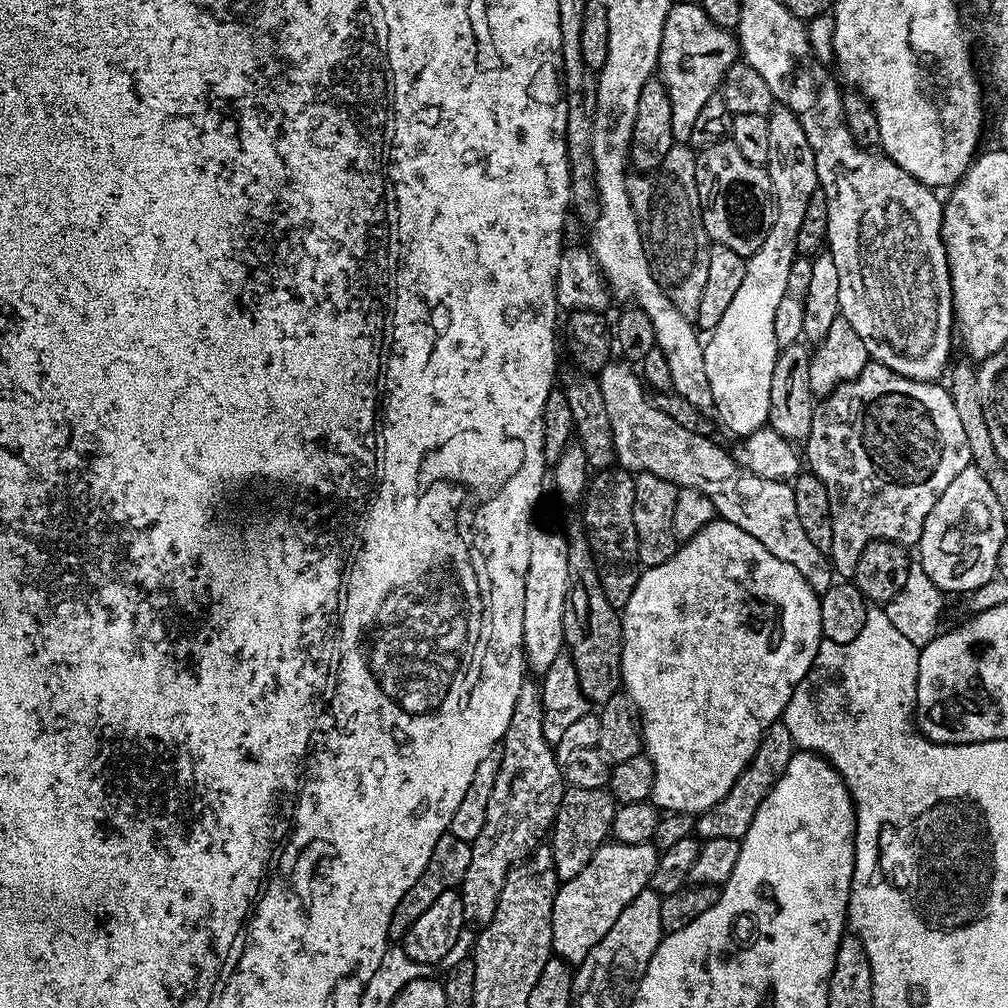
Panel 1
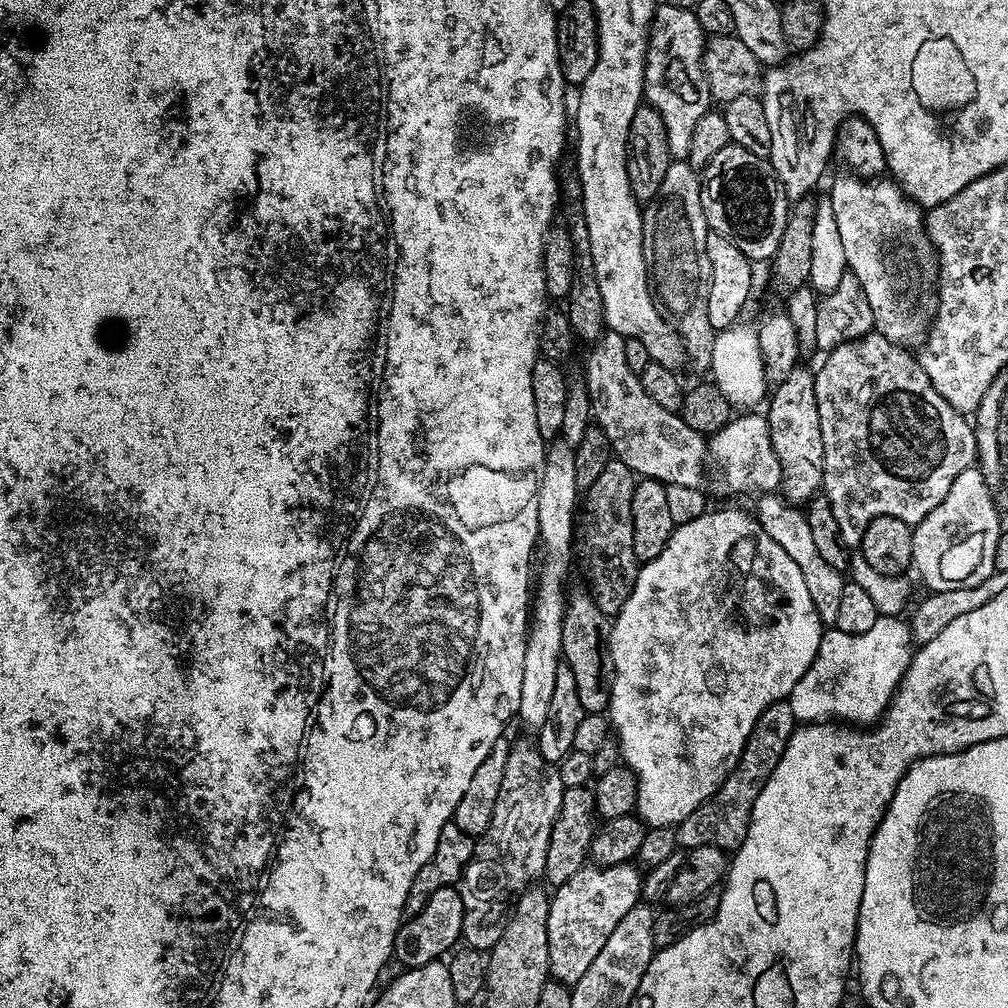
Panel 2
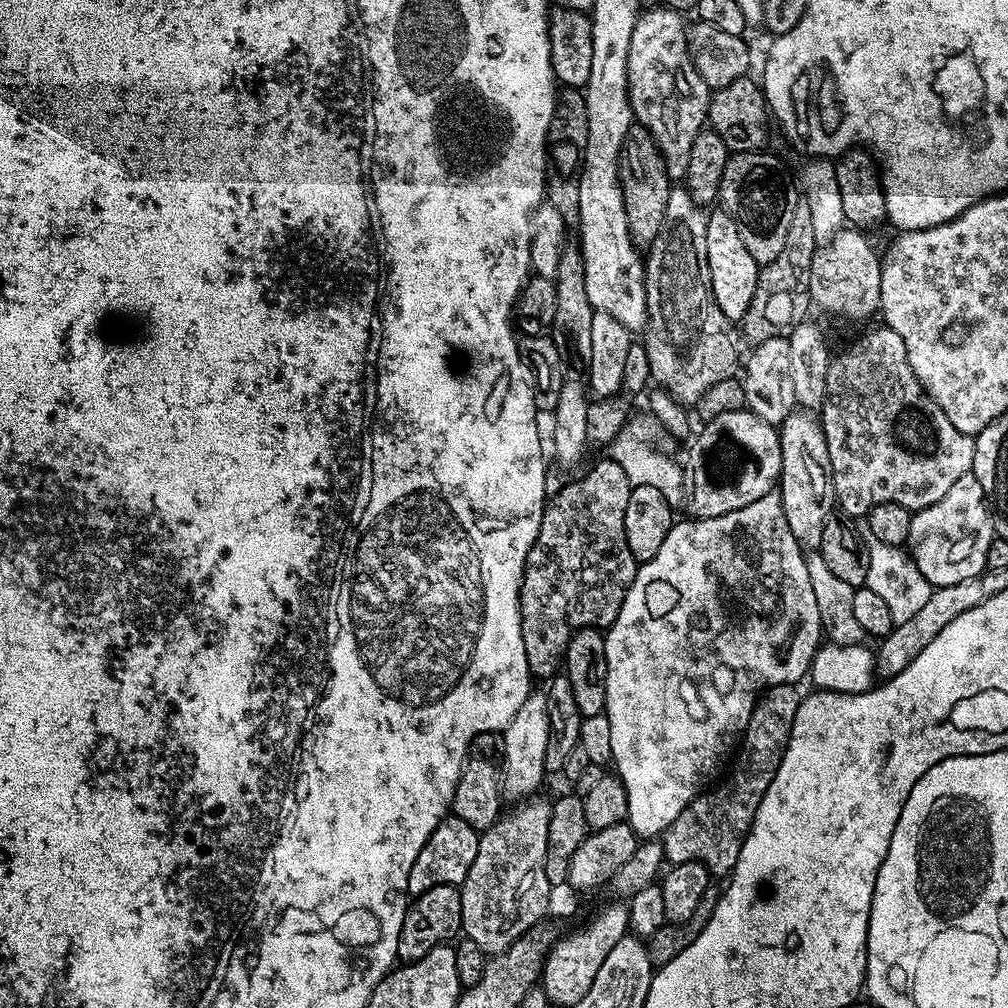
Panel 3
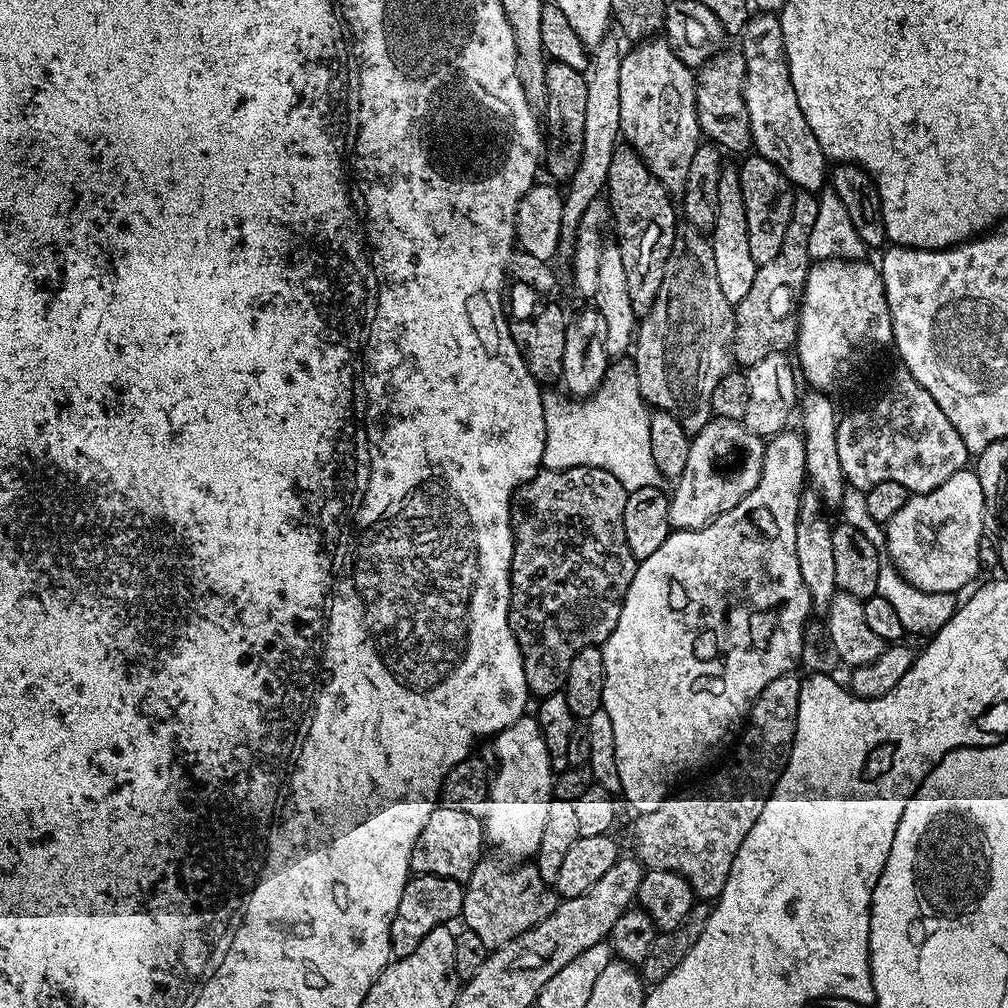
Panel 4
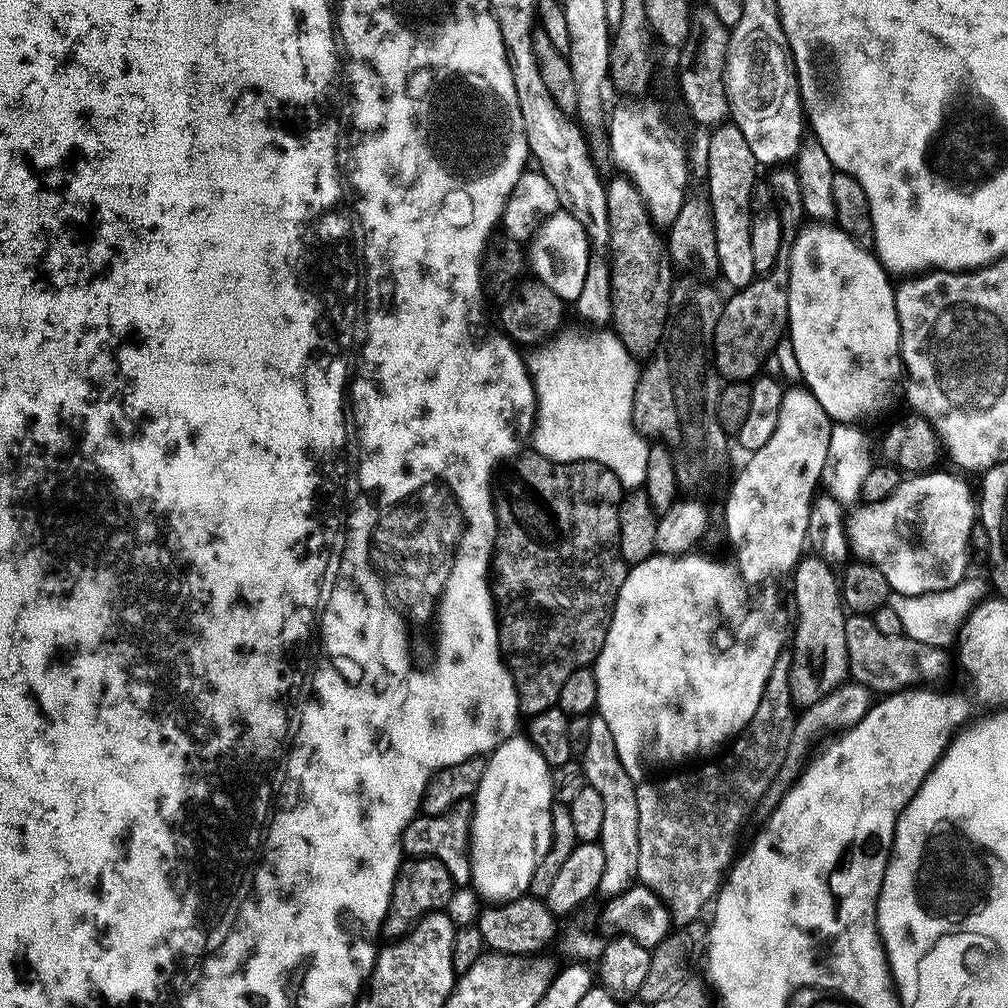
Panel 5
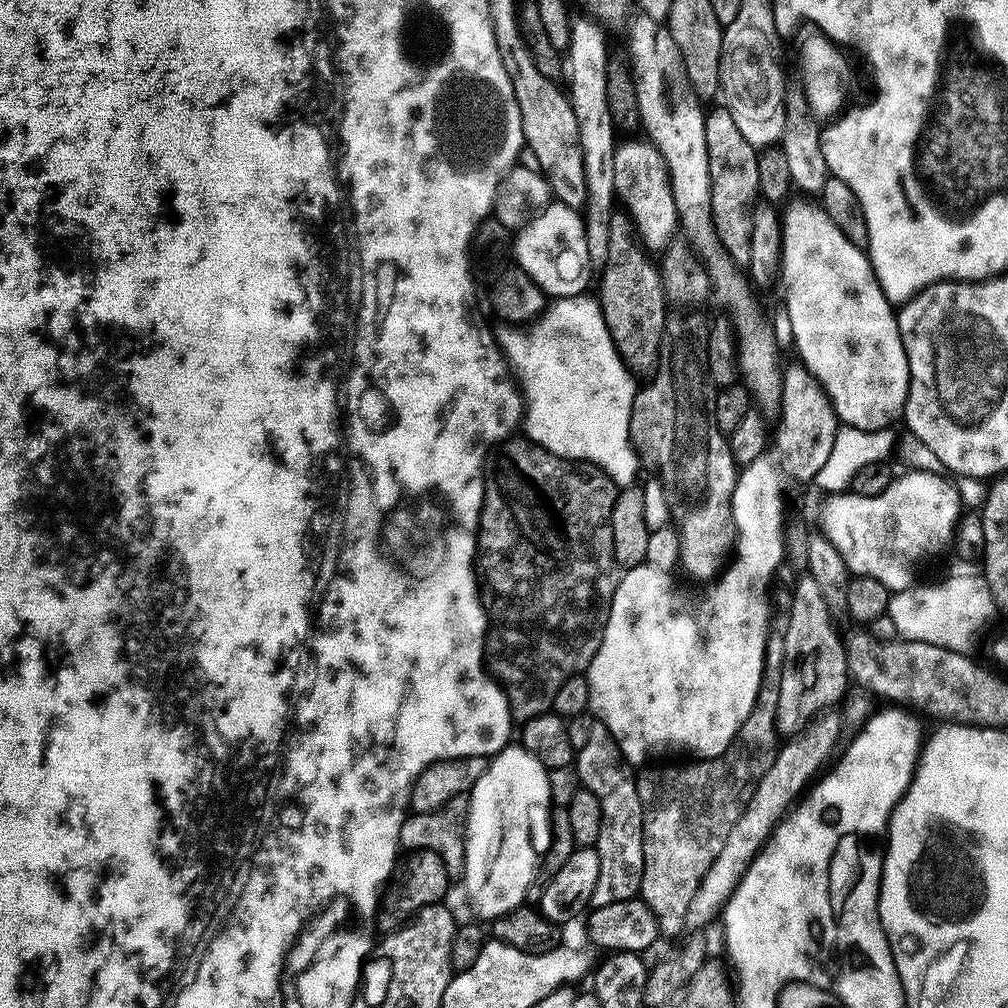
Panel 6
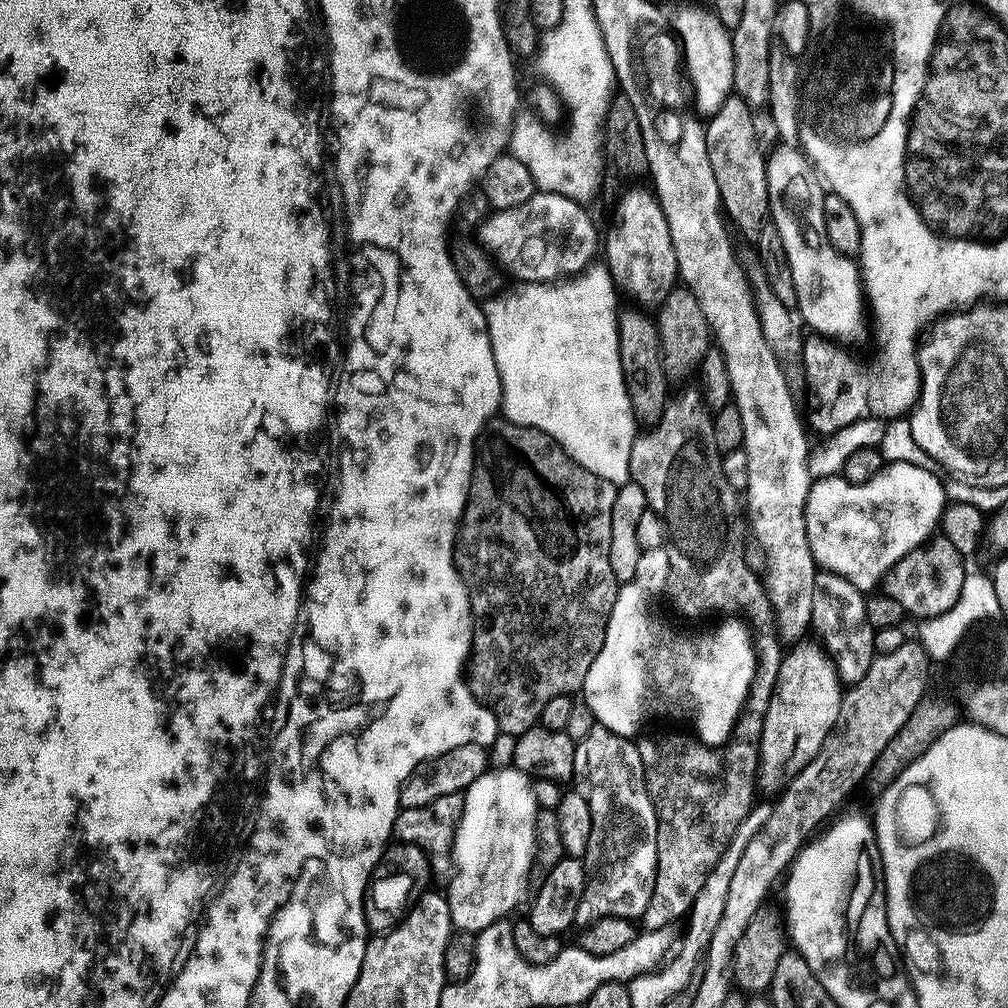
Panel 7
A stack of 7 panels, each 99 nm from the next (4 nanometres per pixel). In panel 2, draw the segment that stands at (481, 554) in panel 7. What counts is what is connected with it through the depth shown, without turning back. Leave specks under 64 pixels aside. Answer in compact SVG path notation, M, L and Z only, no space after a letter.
M614 458L606 465L601 477L598 478L590 490L586 493L586 500L592 503L592 508L583 509L582 528L588 533L584 536L584 568L588 571L588 584L592 596L596 600L596 605L610 618L615 618L625 605L626 599L634 590L634 582L637 581L637 574L640 569L640 561L634 554L632 521L632 499L636 489L637 477L619 459Z

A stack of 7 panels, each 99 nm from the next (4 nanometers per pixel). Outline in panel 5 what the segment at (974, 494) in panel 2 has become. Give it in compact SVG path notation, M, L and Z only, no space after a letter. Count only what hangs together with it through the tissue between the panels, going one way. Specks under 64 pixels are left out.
M933 470L909 475L901 479L898 490L890 498L873 504L861 503L852 517L846 520L847 543L856 551L861 560L882 570L889 589L898 595L930 595L938 591L950 590L963 580L970 565L970 536L973 524L978 520L978 504L974 492L968 489L964 480L951 476L948 472Z

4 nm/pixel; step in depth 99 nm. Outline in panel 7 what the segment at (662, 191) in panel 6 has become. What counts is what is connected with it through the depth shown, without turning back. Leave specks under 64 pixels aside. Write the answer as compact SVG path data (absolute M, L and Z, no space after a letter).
M628 188L616 204L616 228L608 232L608 256L620 279L628 280L636 295L655 305L662 301L678 280L676 251L670 238L670 226L659 200L644 188Z

